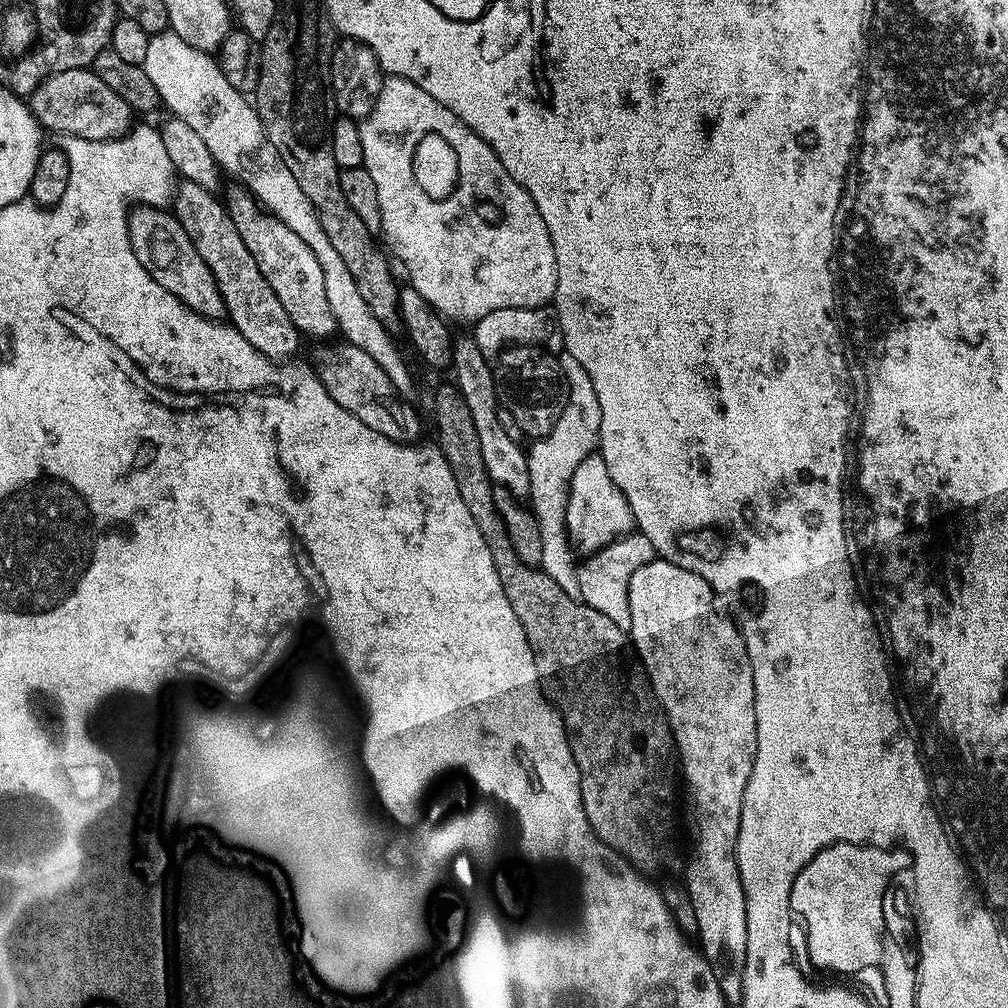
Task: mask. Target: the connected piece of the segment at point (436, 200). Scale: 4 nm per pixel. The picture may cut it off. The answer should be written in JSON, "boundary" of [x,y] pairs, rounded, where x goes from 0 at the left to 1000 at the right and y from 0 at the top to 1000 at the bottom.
{"boundary":[[[392,73],[382,78],[377,86],[375,97],[369,106],[369,112],[362,115],[357,123],[359,137],[359,153],[361,154],[362,171],[371,177],[371,185],[375,185],[375,200],[377,201],[377,220],[379,223],[379,238],[384,249],[397,257],[399,265],[405,269],[404,281],[413,287],[413,291],[421,298],[424,305],[434,309],[445,318],[465,317],[471,319],[482,315],[492,308],[503,306],[539,306],[551,295],[554,268],[552,267],[552,253],[546,232],[542,228],[542,220],[538,220],[538,212],[534,212],[534,204],[522,192],[519,183],[510,181],[506,173],[498,165],[498,161],[490,153],[490,149],[474,133],[470,133],[458,120],[450,114],[438,101],[427,97],[419,85],[407,81],[403,77]]]}

